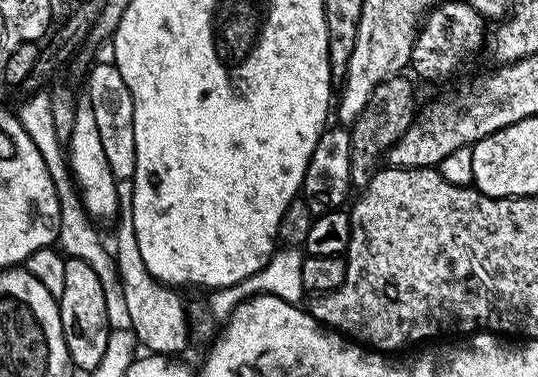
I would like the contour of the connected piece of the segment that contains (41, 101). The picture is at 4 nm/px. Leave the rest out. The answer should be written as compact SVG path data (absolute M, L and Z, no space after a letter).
M36 91L19 108L16 109L20 125L27 131L27 135L33 140L38 153L42 155L46 169L50 172L51 182L54 183L55 194L58 195L59 203L59 227L57 229L57 244L65 256L85 259L86 263L98 274L105 292L106 315L110 329L131 329L130 316L124 300L123 288L121 287L113 254L102 245L99 235L90 225L91 220L84 212L83 202L72 180L71 170L67 165L67 158L62 142L57 138L54 131L53 113L50 111L51 96L44 91Z

